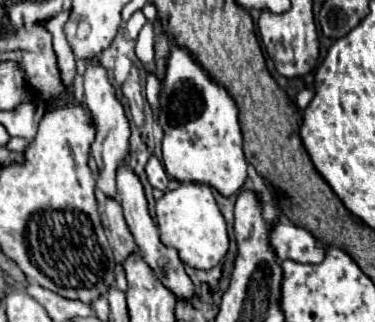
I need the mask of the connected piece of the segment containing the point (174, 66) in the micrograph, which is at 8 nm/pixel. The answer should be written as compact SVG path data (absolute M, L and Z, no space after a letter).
M174 43L170 45L166 75L158 93L158 127L164 133L162 159L170 177L212 185L224 197L240 191L248 175L238 125L238 107L230 93L212 81L196 57Z

